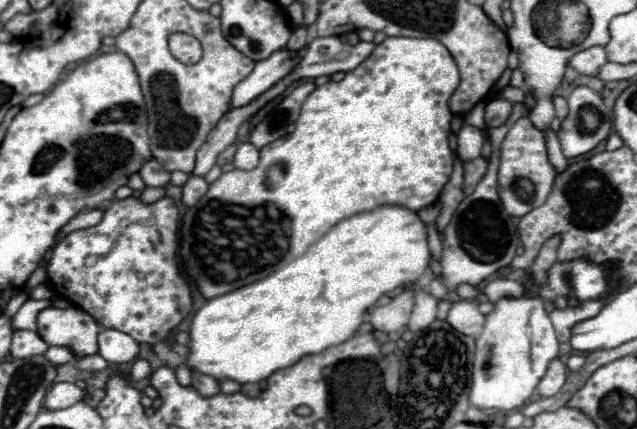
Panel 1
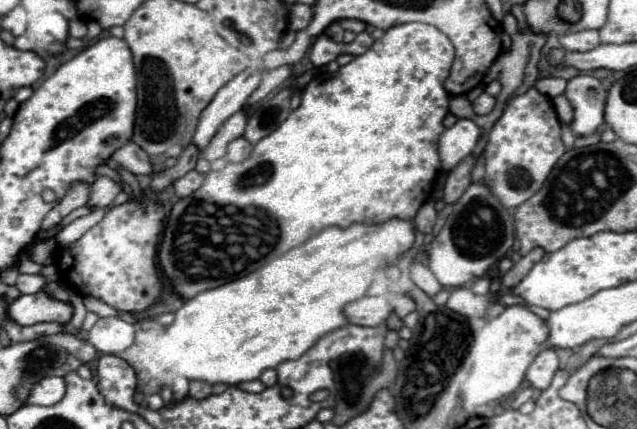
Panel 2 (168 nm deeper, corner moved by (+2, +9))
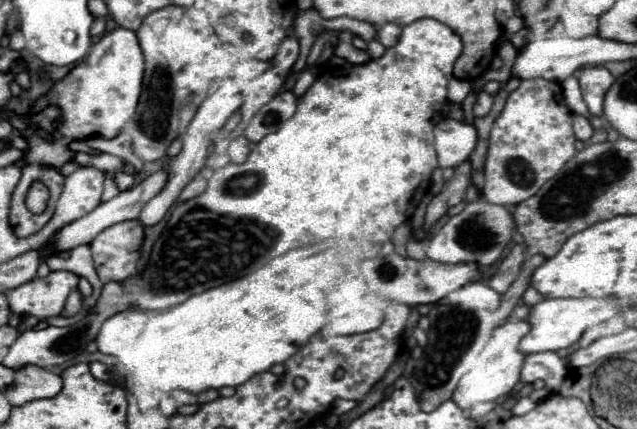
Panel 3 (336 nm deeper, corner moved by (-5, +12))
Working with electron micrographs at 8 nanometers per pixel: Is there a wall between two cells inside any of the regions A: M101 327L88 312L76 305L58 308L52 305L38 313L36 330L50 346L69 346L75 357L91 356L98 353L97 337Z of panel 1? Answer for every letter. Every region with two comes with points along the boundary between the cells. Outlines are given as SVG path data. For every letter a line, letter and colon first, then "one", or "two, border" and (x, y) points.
A: one

